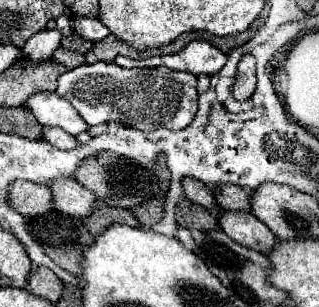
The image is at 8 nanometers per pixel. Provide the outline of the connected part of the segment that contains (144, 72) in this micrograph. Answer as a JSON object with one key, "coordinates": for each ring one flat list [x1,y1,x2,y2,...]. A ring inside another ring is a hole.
{"coordinates":[[114,62,82,64,64,72,58,78,56,94,66,98,78,114,92,126,106,122,120,122,138,130,182,130,198,110,196,76,190,72,176,72,170,68,120,68]]}

